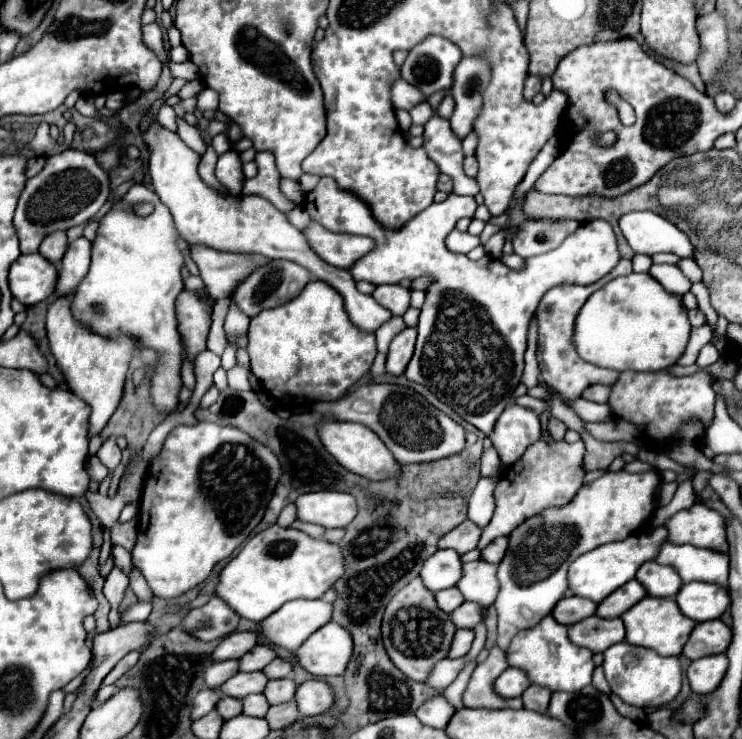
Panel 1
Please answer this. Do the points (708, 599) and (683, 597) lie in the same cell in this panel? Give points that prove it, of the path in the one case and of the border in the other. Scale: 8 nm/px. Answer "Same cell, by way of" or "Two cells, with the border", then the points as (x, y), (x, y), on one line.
Same cell, by way of (705, 592)

